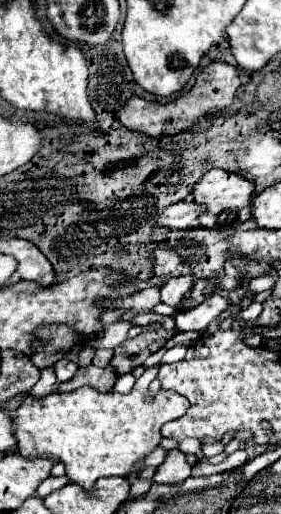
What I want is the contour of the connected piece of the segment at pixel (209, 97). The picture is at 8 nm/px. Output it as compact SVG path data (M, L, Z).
M212 62L210 66L206 66L198 78L196 84L190 92L186 92L184 96L176 98L174 102L168 104L158 104L158 102L146 102L144 98L132 98L120 112L120 122L132 130L132 132L144 132L146 136L152 138L162 138L162 136L174 136L180 132L190 130L192 126L196 126L202 118L206 118L208 114L212 114L214 110L224 110L232 104L234 94L240 86L238 80L238 70L230 64L224 62Z

